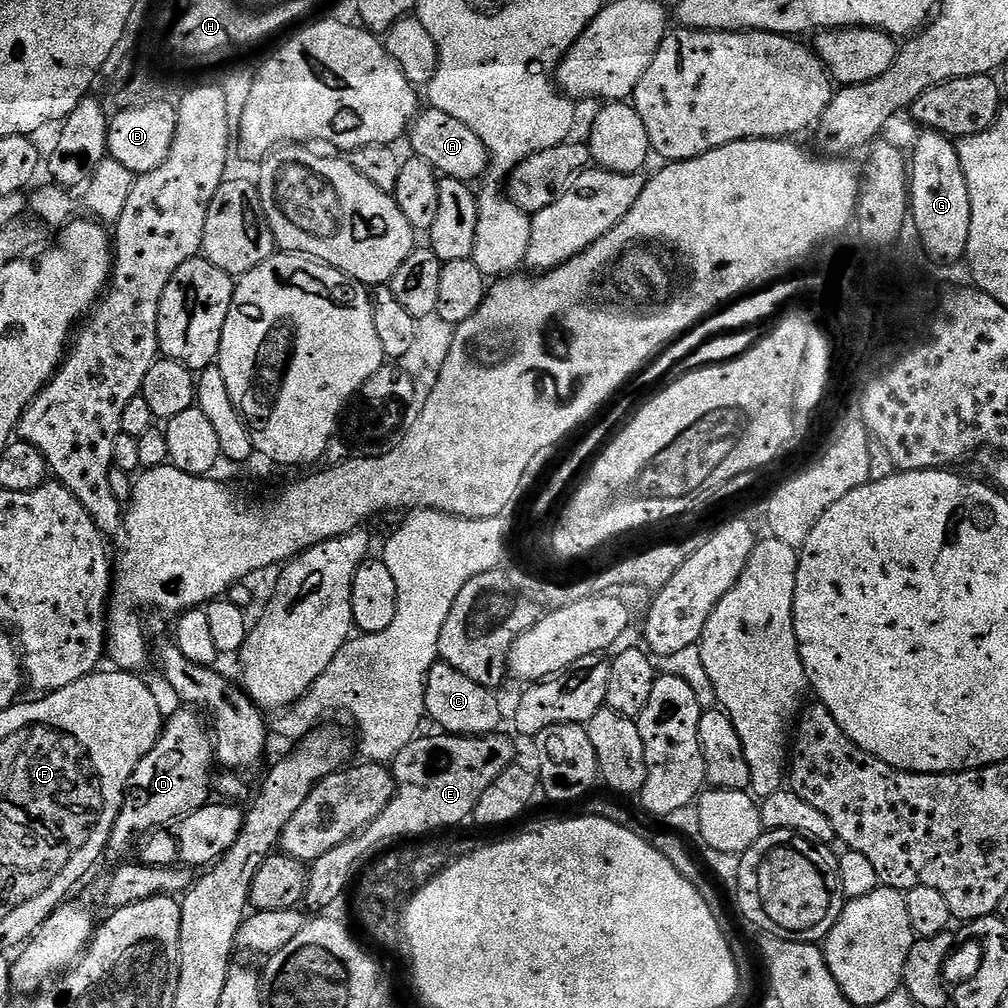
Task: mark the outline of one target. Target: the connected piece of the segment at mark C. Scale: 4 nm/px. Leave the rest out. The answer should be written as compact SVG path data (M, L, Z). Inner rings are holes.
M437 662L428 672L424 710L429 721L437 724L437 729L454 736L490 736L500 724L500 700L493 689L466 678L454 666Z

